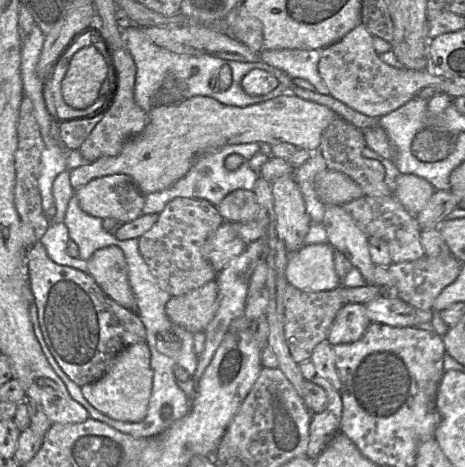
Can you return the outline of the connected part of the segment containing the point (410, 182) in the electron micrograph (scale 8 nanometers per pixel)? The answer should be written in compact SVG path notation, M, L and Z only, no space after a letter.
M400 174L392 195L412 215L418 214L436 190L425 179L413 174Z

